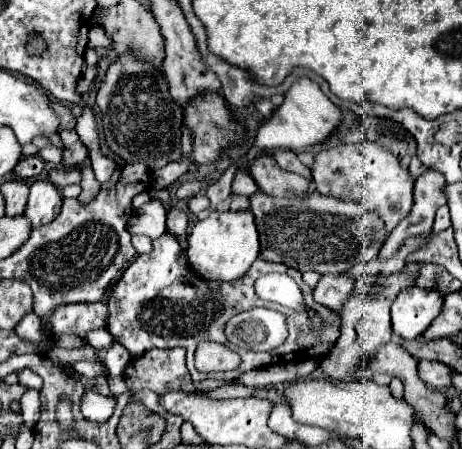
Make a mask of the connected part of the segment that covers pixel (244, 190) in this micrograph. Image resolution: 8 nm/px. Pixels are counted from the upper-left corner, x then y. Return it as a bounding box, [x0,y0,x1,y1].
[233,168,257,196]

